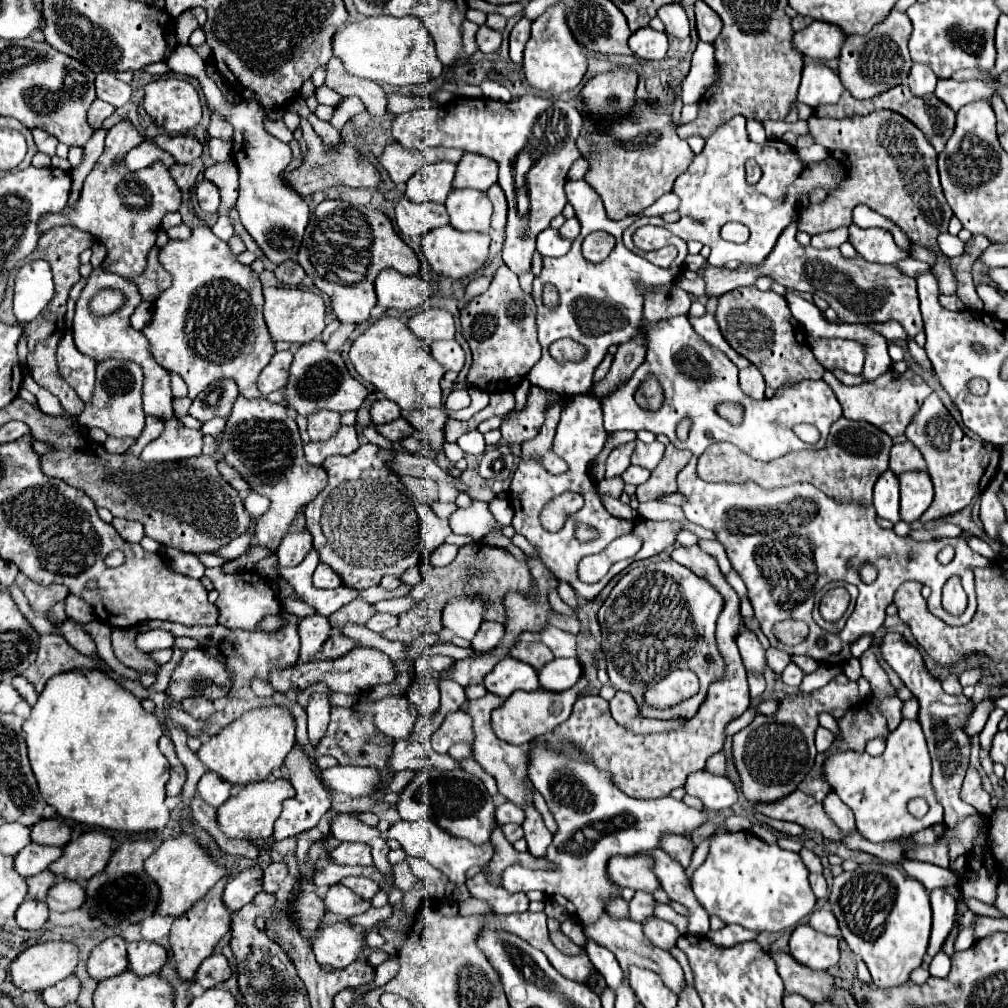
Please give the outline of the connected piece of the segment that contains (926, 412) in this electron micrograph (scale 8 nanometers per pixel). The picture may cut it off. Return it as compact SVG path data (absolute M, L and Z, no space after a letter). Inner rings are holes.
M932 392L918 414L912 418L912 424L906 428L906 438L922 452L928 474L934 484L934 502L930 508L920 516L922 522L954 514L962 508L966 508L974 496L978 496L982 490L988 488L992 482L994 474L998 472L998 462L1000 462L1000 450L994 444L986 444L982 440L970 440L956 420L950 416L942 400L938 398L936 392Z

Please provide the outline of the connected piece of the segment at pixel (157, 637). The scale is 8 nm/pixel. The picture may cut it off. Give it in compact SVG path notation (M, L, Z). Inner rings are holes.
M150 630L150 632L138 634L136 644L138 644L140 652L170 648L174 644L174 636L170 632L164 632L164 630Z

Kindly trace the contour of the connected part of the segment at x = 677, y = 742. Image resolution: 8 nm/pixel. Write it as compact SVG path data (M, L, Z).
M698 544L688 546L688 548L674 548L670 558L674 562L690 568L694 574L706 578L724 596L726 604L718 618L716 640L718 640L718 648L726 662L726 670L728 670L726 678L720 682L714 682L710 686L708 696L702 702L702 706L698 708L696 716L692 720L688 720L684 730L680 730L680 732L636 736L612 720L608 701L598 694L586 694L578 697L570 718L562 726L558 726L556 730L552 730L546 736L538 736L538 740L536 740L538 744L540 742L548 744L554 750L568 754L574 760L588 760L598 770L610 772L614 784L626 796L640 798L640 800L662 798L662 796L668 796L672 790L682 788L684 780L690 772L702 770L708 756L722 750L726 724L730 720L738 718L740 714L744 714L750 706L746 668L744 668L742 658L736 648L736 634L738 634L738 624L740 624L740 600L738 600L736 592L730 588L724 574L720 572L716 558L702 552L702 548Z

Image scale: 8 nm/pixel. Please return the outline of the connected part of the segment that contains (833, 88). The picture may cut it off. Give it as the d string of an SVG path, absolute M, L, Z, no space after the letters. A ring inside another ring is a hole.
M806 62L802 82L798 88L798 100L816 108L820 104L834 104L844 92L838 74L822 62Z

